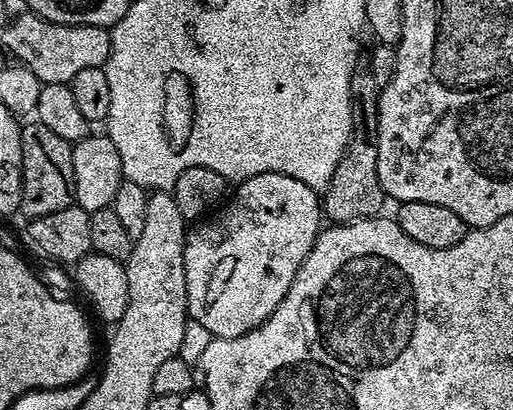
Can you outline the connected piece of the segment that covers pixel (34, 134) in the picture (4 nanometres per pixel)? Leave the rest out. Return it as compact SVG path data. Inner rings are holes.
M37 121L24 122L19 136L21 137L21 165L23 166L23 192L19 198L19 211L27 219L36 219L42 215L55 213L75 202L73 185L72 144L65 137L57 137L53 129L45 129Z

